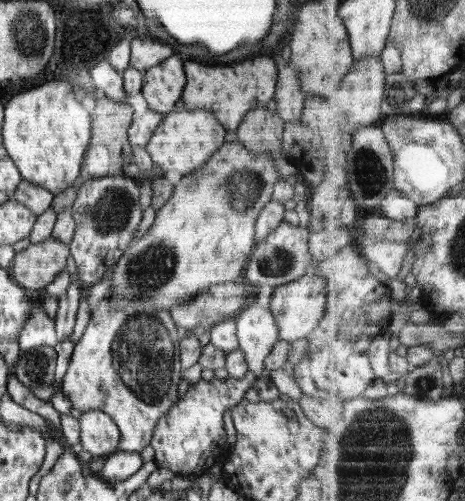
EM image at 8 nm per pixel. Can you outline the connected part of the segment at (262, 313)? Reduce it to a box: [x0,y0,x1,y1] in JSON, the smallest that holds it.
[235,303,279,376]

